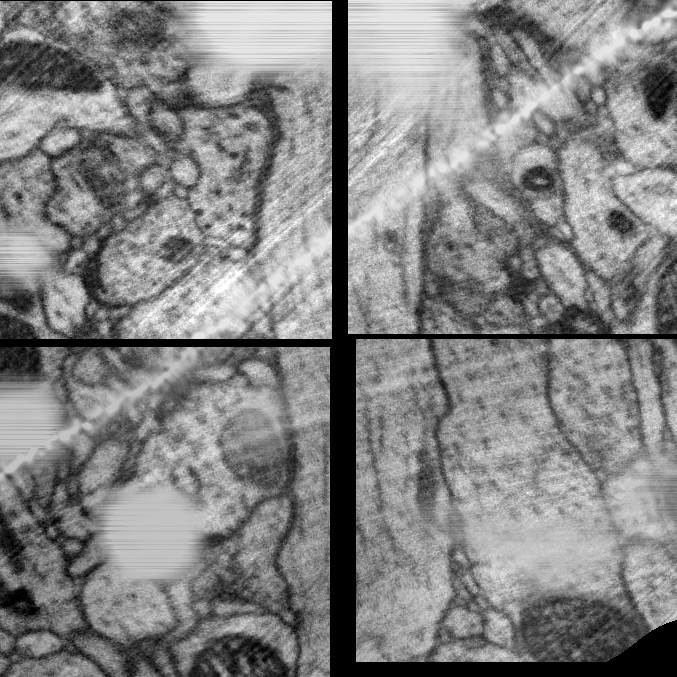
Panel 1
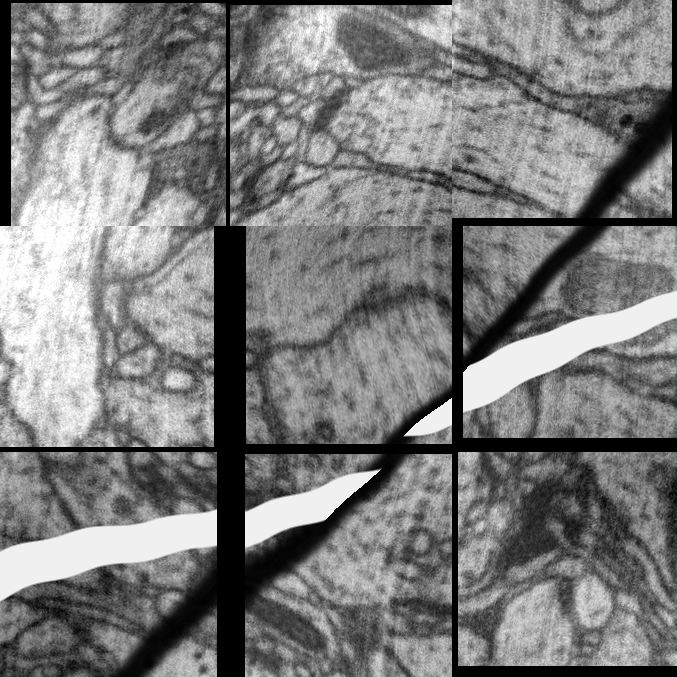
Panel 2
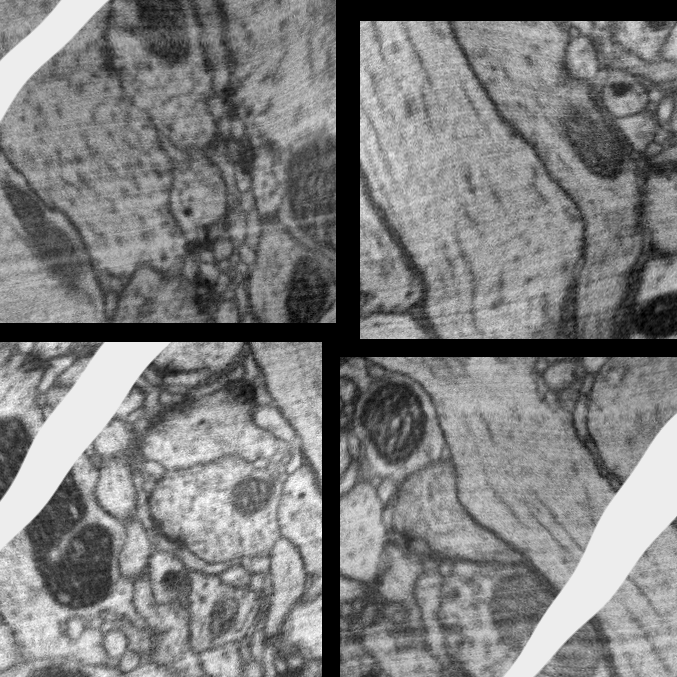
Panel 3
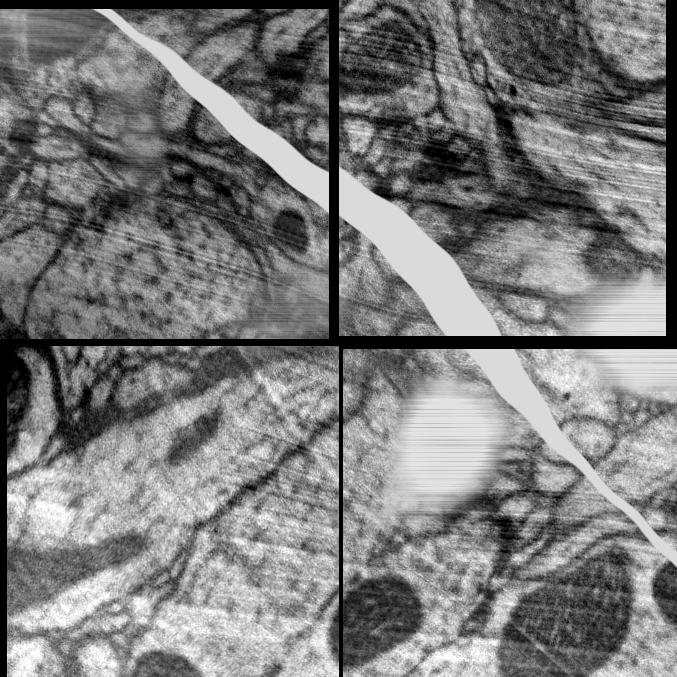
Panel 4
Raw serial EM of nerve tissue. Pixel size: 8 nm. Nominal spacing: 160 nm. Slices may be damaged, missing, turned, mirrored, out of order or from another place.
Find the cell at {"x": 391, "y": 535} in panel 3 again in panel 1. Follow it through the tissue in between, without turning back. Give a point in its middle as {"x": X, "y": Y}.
{"x": 258, "y": 579}

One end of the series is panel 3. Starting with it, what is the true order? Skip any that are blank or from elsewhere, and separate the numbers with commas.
3, 1, 4, 2

